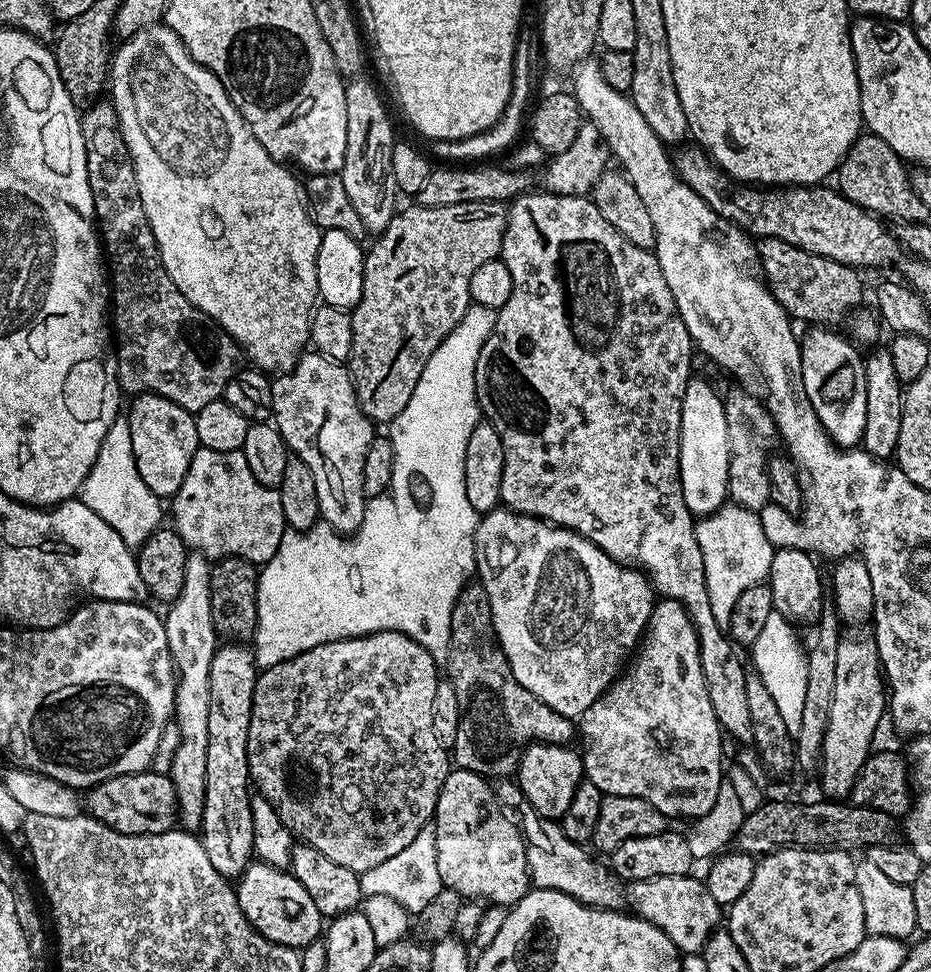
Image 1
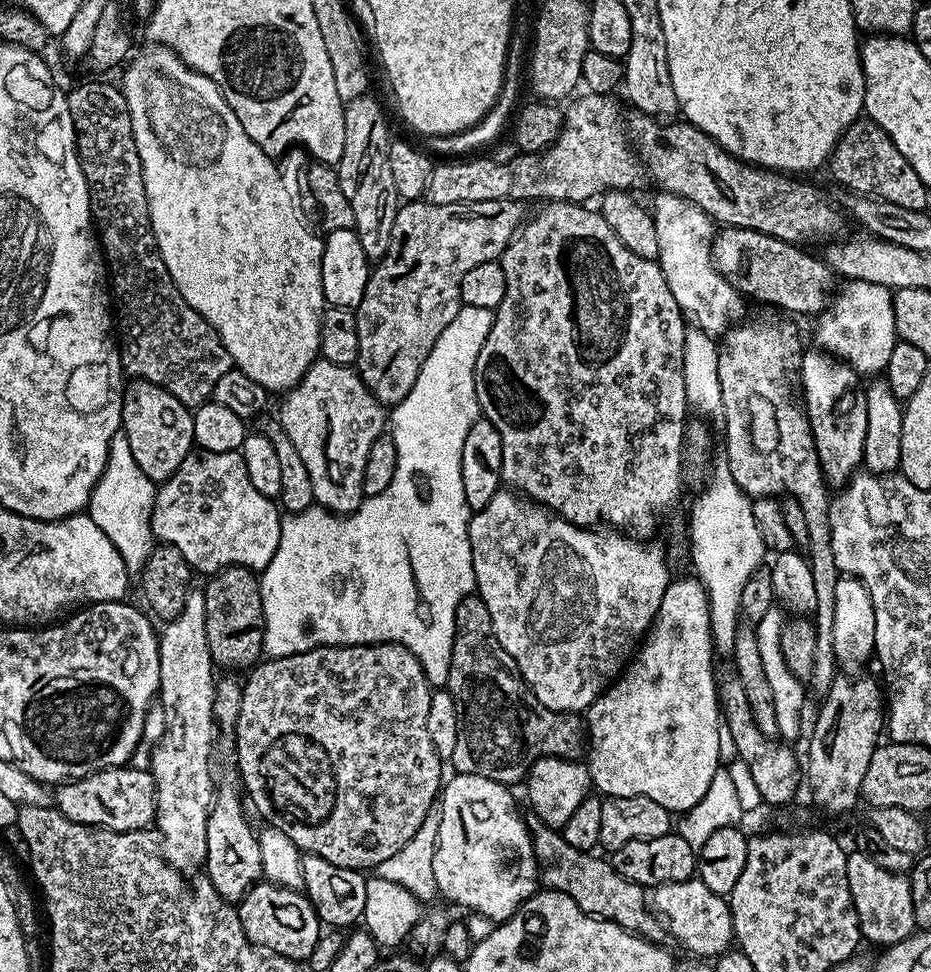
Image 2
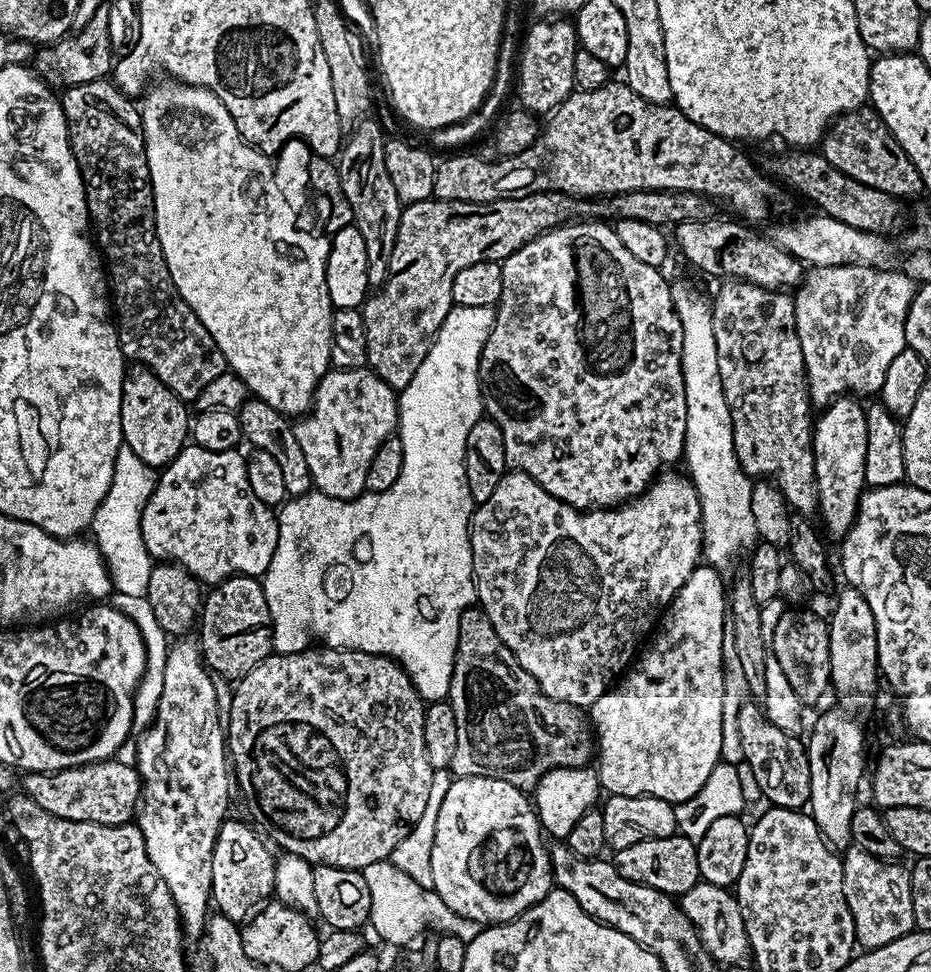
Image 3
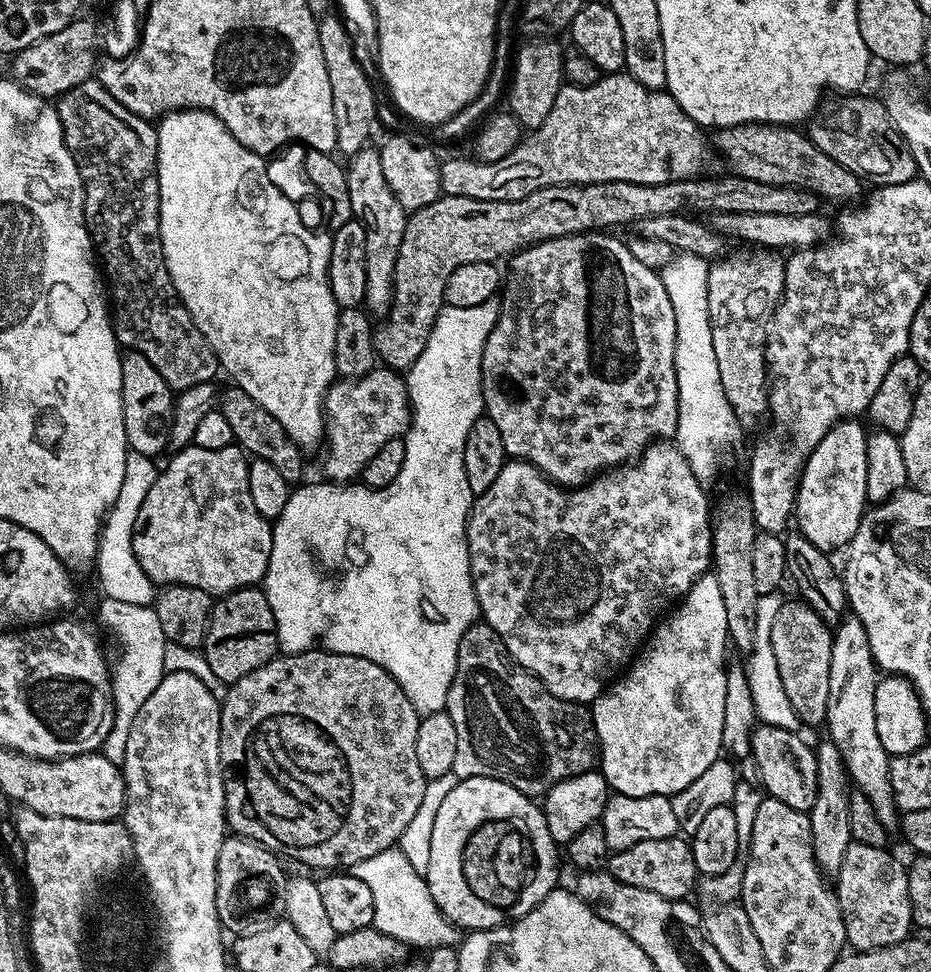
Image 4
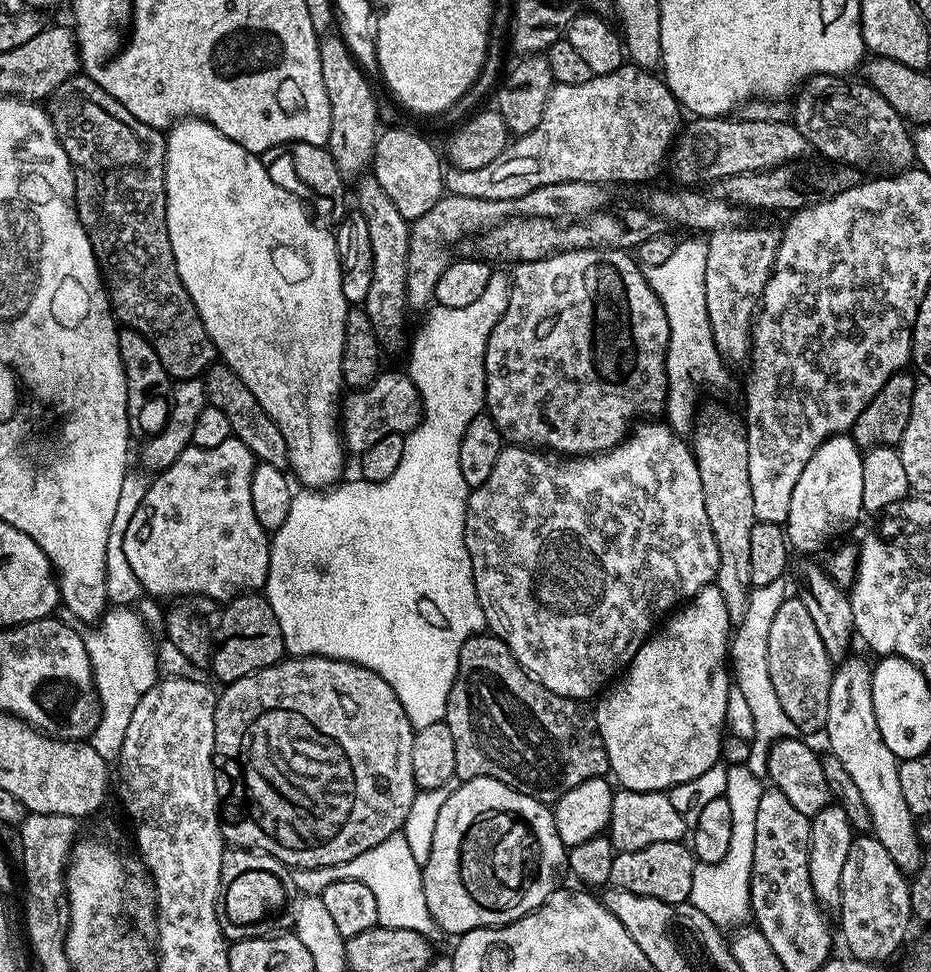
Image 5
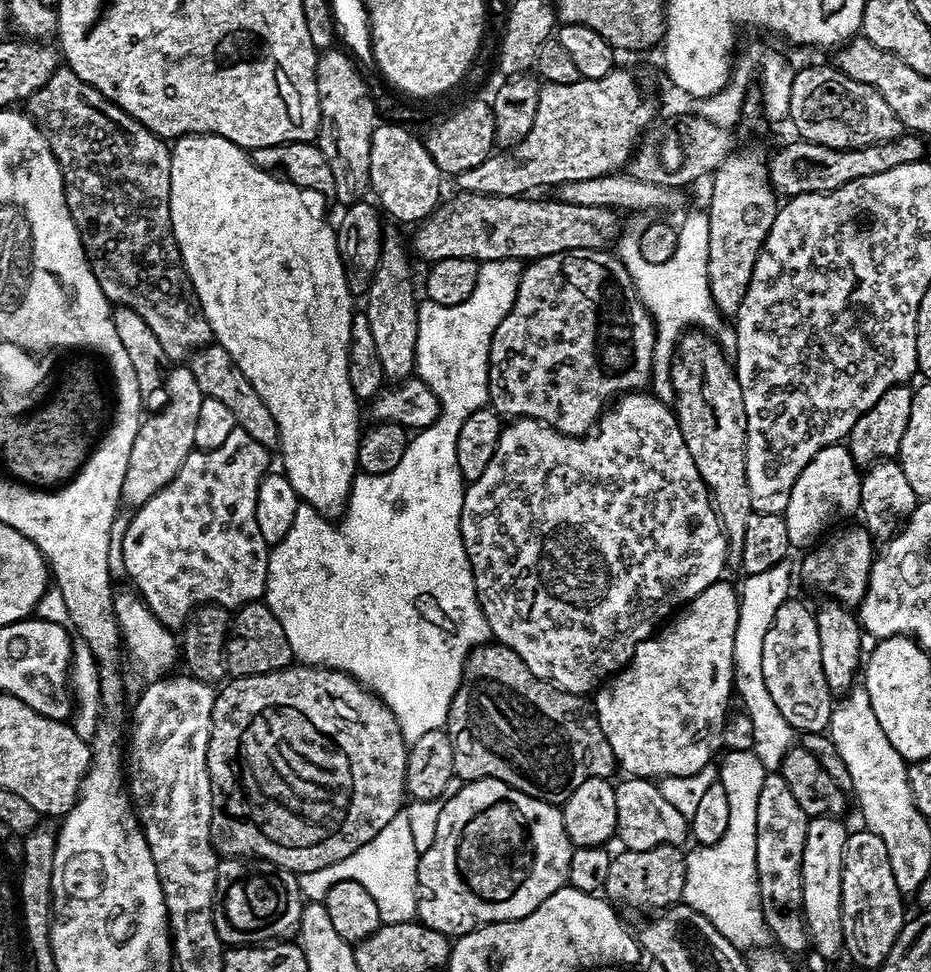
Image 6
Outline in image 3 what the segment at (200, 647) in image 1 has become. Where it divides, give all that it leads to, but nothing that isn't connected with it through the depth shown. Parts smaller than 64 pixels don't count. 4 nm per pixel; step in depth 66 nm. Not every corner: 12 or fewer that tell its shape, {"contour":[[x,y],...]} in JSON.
{"contour":[[169,651],[136,744],[134,823],[183,931],[203,933],[229,815],[213,673]]}

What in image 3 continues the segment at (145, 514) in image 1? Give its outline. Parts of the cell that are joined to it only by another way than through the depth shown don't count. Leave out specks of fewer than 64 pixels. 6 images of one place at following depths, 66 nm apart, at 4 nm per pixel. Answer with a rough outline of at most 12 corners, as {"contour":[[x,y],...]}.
{"contour":[[121,447],[91,539],[112,579],[147,597],[142,510],[157,469]]}

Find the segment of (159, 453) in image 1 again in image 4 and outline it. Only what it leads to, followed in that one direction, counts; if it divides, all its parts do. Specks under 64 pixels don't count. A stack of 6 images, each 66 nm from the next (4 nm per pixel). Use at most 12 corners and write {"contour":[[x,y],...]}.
{"contour":[[146,354],[122,366],[122,418],[131,451],[169,447],[174,389]]}

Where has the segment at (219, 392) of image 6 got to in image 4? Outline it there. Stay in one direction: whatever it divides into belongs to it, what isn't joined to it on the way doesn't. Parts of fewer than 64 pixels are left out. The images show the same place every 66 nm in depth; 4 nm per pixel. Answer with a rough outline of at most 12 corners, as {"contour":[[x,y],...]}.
{"contour":[[223,389],[218,410],[249,457],[289,486],[305,479],[302,449],[246,390]]}

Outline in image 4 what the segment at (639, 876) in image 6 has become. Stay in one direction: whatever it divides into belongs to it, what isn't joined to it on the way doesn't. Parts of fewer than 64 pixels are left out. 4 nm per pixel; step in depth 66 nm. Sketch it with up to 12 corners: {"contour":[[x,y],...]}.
{"contour":[[679,835],[608,857],[626,886],[671,900],[698,884],[692,845]]}

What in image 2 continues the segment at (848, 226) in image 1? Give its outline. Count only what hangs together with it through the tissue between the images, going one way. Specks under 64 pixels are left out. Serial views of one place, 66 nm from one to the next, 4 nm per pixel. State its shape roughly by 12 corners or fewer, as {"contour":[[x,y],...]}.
{"contour":[[632,114],[657,189],[791,244],[845,220],[807,179]]}

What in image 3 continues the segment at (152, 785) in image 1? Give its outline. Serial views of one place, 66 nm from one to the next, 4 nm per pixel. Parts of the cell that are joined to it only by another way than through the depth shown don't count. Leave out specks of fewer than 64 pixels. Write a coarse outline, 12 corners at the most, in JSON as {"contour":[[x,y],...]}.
{"contour":[[116,758],[30,772],[23,795],[74,822],[126,824],[140,773]]}

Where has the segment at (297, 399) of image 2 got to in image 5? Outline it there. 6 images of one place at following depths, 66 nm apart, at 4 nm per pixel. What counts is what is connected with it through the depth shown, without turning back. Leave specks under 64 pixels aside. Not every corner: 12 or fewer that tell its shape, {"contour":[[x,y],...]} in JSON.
{"contour":[[381,371],[342,404],[349,453],[421,427],[407,371]]}

